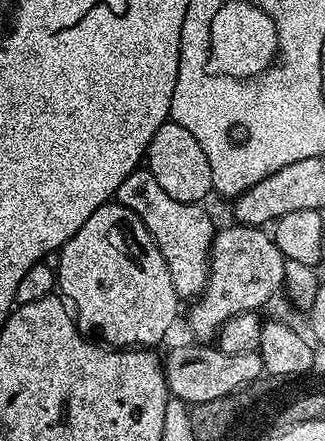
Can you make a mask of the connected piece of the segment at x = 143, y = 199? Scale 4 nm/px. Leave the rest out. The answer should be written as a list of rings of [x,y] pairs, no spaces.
[[[148,168],[133,170],[131,176],[119,184],[115,198],[147,224],[159,252],[163,252],[163,260],[167,260],[167,272],[171,272],[171,284],[175,284],[178,299],[200,295],[209,278],[209,245],[215,233],[213,218],[204,210],[206,207],[195,202],[171,200],[171,196],[159,188],[159,180],[155,180]]]

